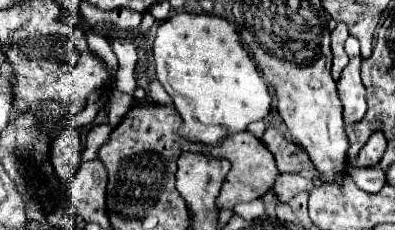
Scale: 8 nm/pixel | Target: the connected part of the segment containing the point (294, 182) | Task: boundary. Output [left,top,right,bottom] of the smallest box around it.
[273,173,313,203]

